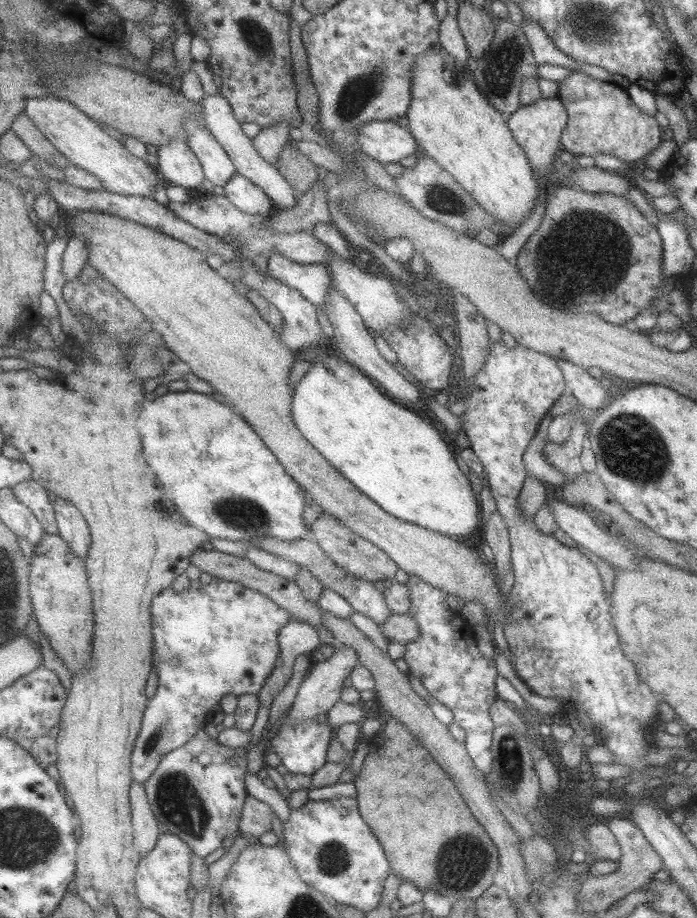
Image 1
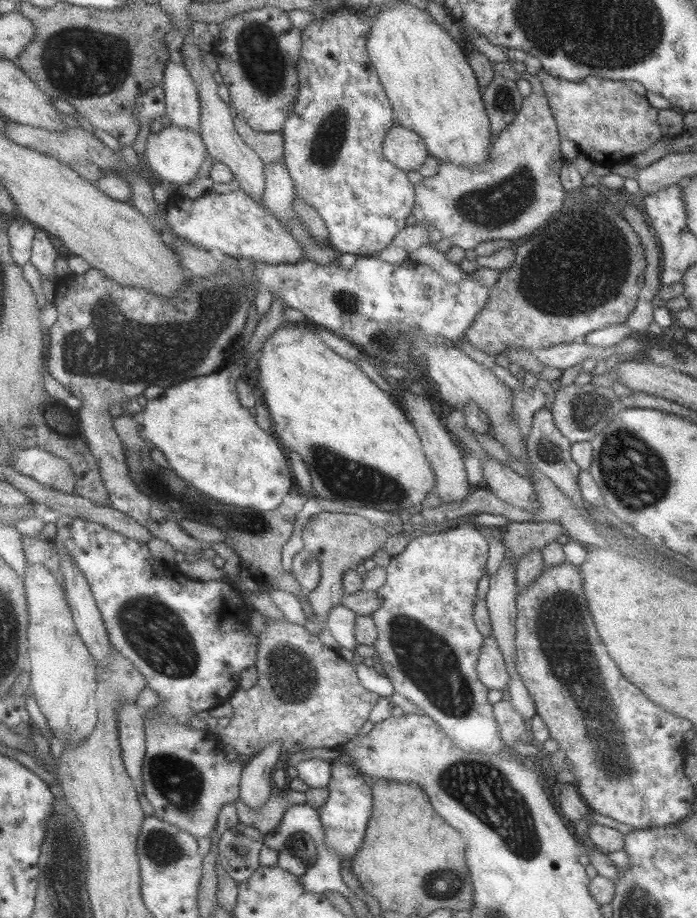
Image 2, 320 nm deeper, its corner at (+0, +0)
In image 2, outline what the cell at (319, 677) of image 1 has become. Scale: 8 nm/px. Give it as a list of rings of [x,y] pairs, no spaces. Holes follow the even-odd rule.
[[[272,742],[261,749],[261,752],[250,757],[242,766],[238,784],[238,800],[248,808],[259,808],[272,793],[272,772],[274,764],[283,754],[278,742]]]

